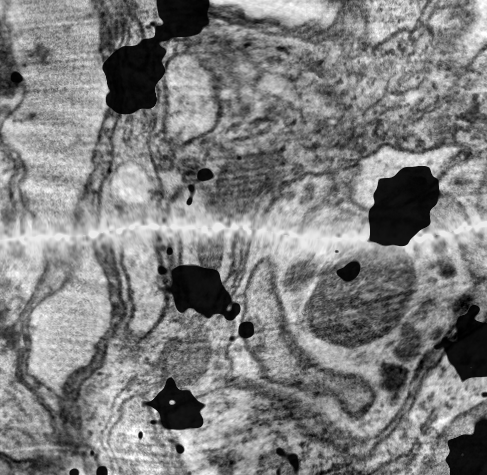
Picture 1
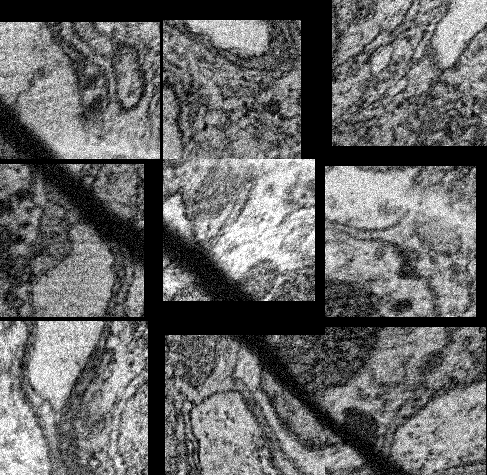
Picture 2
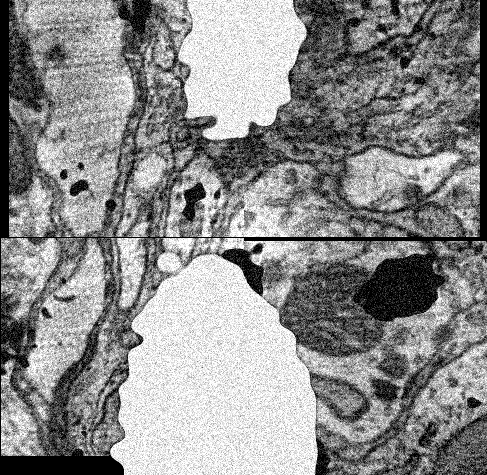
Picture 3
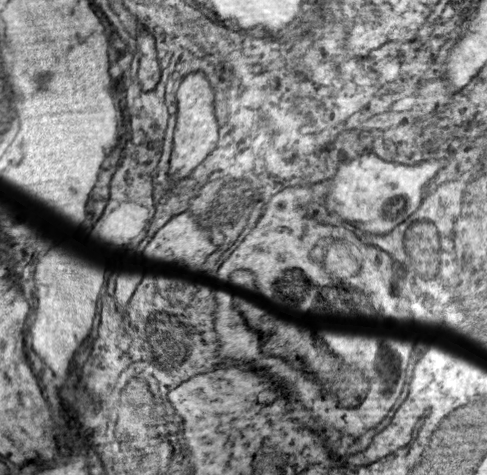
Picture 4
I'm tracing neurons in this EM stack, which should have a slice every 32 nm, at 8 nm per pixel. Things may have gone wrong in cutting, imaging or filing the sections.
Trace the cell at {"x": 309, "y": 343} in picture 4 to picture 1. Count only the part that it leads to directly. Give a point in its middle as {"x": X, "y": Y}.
{"x": 263, "y": 321}

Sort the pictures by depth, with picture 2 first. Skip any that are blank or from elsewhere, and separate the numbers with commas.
2, 4, 1, 3

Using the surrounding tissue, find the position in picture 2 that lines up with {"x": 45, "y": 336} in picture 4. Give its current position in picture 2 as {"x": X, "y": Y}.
{"x": 44, "y": 369}

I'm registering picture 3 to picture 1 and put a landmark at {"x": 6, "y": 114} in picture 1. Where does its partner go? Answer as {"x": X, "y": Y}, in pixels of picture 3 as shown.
{"x": 38, "y": 133}

